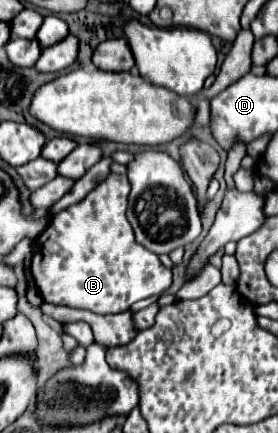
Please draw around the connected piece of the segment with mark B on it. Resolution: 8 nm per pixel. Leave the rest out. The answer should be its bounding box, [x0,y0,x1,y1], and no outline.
[31,174,171,314]

